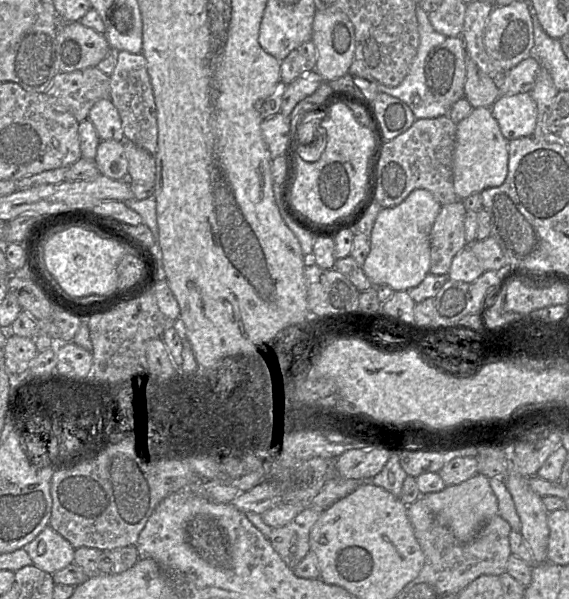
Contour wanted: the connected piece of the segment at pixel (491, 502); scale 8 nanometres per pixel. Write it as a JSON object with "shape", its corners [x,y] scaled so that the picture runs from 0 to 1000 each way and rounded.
{"shape":[[[844,790],[805,810],[784,811],[772,821],[740,830],[761,858],[812,905],[833,900],[852,871],[875,858],[873,831],[861,813],[859,800]]]}

